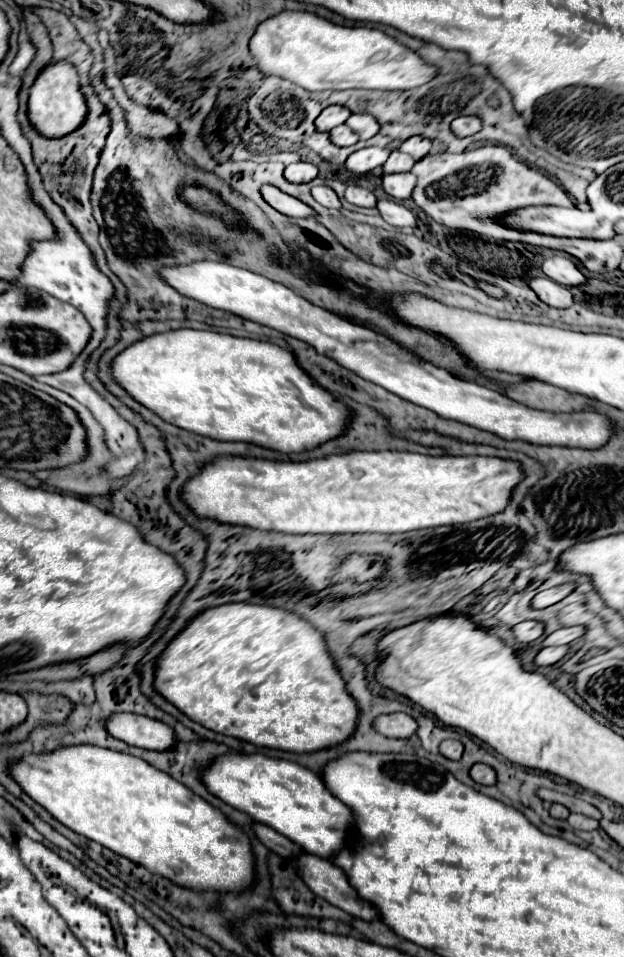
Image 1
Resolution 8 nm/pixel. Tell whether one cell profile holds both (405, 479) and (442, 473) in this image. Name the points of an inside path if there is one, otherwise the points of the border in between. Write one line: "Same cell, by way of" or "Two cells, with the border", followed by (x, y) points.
Same cell, by way of (440, 475)

